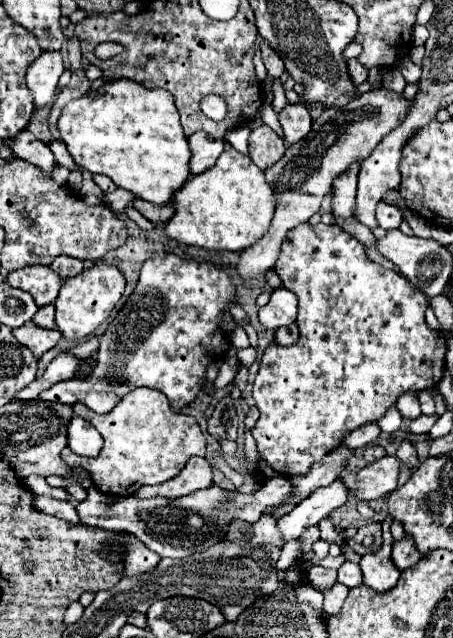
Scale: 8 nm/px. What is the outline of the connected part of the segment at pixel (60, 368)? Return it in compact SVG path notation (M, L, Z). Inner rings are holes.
M60 353L50 365L48 369L44 371L42 377L36 377L32 381L32 385L26 385L24 389L20 389L20 393L16 393L16 401L32 401L32 399L38 399L38 395L46 389L50 389L54 383L58 381L66 381L66 379L72 379L78 371L78 365L80 361L68 353Z

